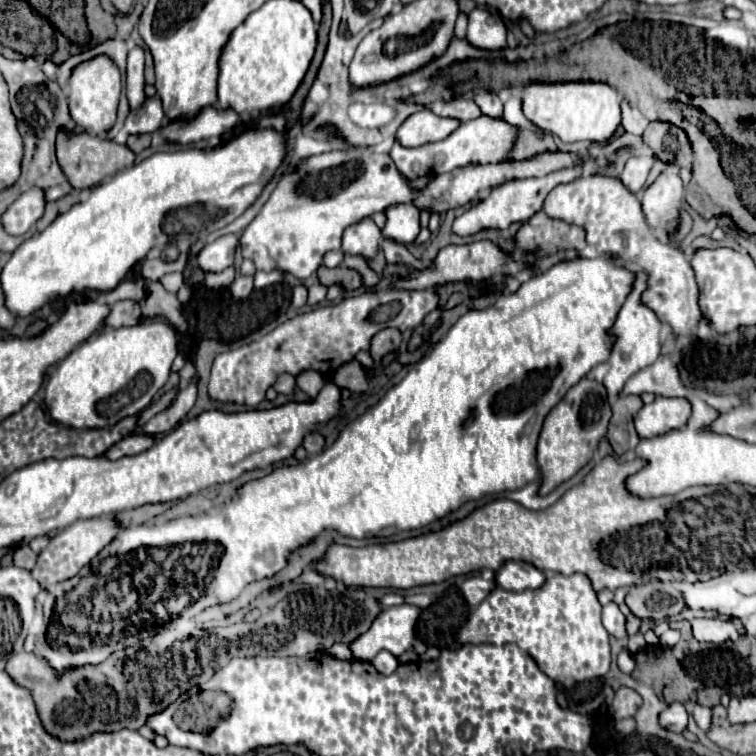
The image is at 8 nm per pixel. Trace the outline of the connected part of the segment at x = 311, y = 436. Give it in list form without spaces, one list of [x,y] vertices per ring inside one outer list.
[[[313,431],[313,433],[307,433],[305,435],[305,441],[303,441],[303,447],[307,449],[307,453],[309,455],[313,455],[313,453],[319,453],[321,449],[323,449],[323,437],[317,433],[317,431]]]

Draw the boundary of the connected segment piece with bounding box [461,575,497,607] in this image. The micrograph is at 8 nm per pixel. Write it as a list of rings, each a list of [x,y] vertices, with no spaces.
[[[477,575],[477,577],[469,577],[469,579],[463,583],[461,591],[463,591],[463,595],[465,595],[465,601],[467,601],[471,607],[477,607],[495,587],[497,587],[495,581],[487,581],[487,579],[483,579],[483,577]]]

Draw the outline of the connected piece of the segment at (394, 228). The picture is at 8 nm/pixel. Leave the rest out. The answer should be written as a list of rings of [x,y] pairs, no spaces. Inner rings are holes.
[[[395,205],[387,209],[387,225],[383,227],[383,237],[393,239],[401,245],[409,245],[419,235],[419,213],[413,205]]]

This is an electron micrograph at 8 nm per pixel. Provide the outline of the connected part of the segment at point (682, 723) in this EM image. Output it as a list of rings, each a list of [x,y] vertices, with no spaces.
[[[671,703],[659,717],[661,725],[673,733],[681,733],[687,727],[689,721],[689,713],[685,709],[683,703]]]

